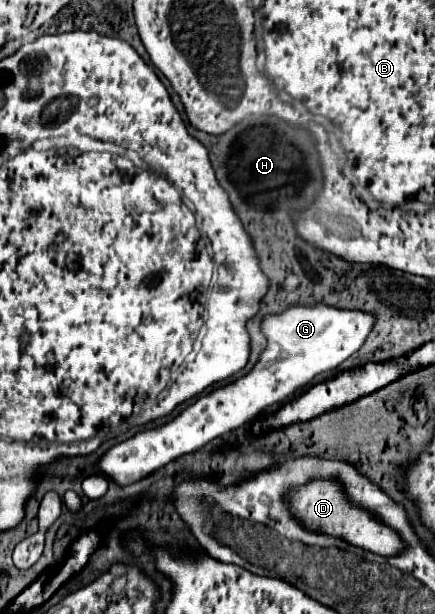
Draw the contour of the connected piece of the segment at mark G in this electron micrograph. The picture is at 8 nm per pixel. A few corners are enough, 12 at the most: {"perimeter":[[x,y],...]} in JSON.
{"perimeter":[[372,312],[264,316],[248,374],[96,466],[120,486],[242,426],[366,342]]}

